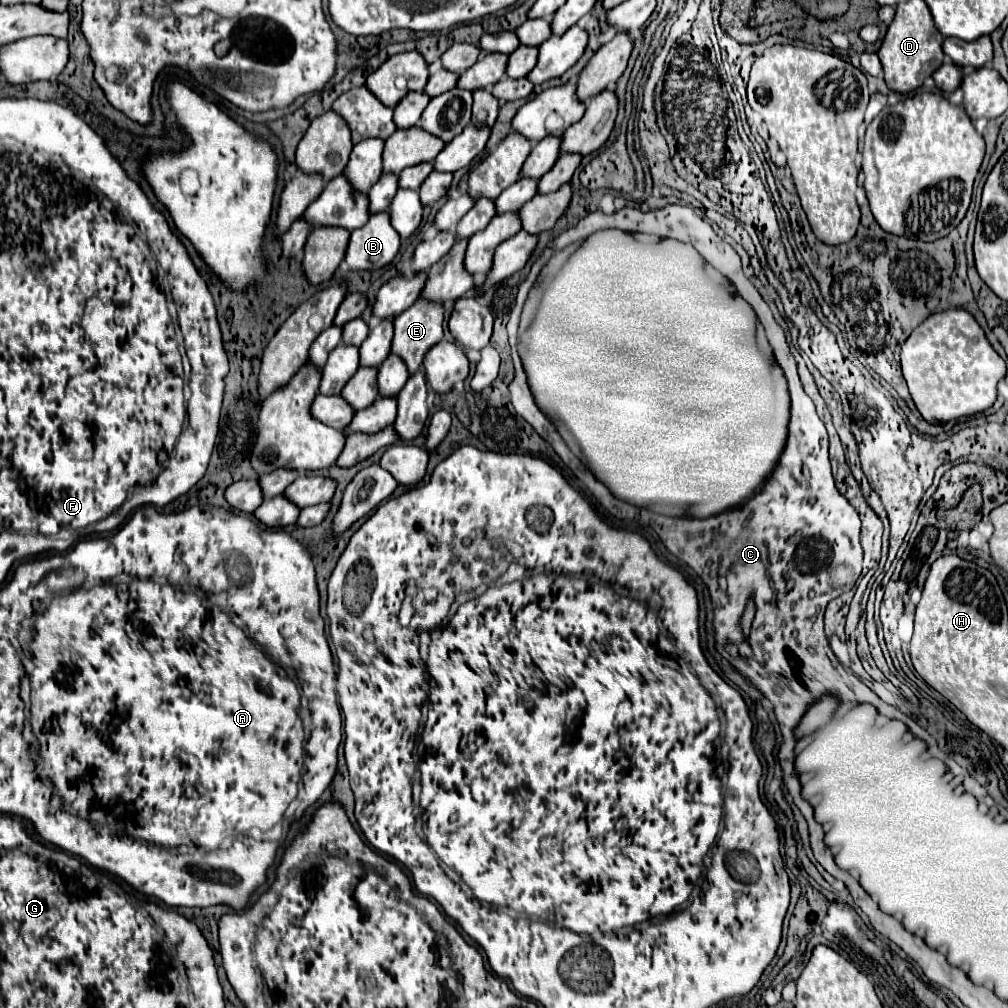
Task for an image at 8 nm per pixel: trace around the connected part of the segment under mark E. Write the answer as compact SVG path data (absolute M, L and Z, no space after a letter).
M415 301L407 311L403 311L403 315L393 319L393 341L391 341L391 353L401 357L403 363L409 369L409 375L413 375L417 369L421 369L423 357L425 353L443 339L443 313L439 311L439 307L431 307L431 303L419 303Z

